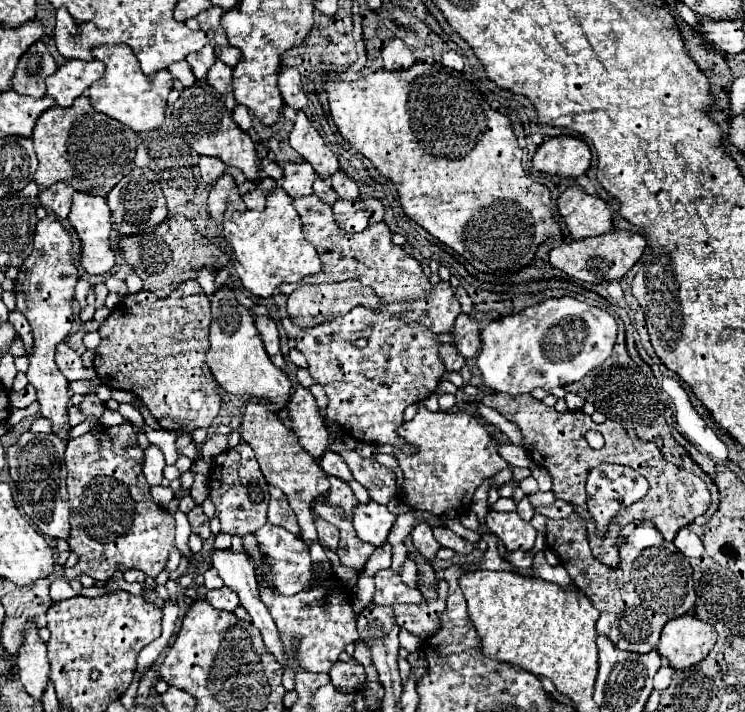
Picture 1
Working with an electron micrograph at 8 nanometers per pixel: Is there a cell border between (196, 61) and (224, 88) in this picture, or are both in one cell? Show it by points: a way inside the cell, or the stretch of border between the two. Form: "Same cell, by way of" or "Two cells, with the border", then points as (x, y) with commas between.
Two cells, with the border (206, 80), (208, 73), (210, 72), (211, 66), (213, 66), (213, 64), (215, 64), (215, 62), (218, 59)

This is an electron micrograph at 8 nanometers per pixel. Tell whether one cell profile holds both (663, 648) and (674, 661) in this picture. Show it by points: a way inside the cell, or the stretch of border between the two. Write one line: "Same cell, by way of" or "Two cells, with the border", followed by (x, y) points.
Same cell, by way of (674, 660)

